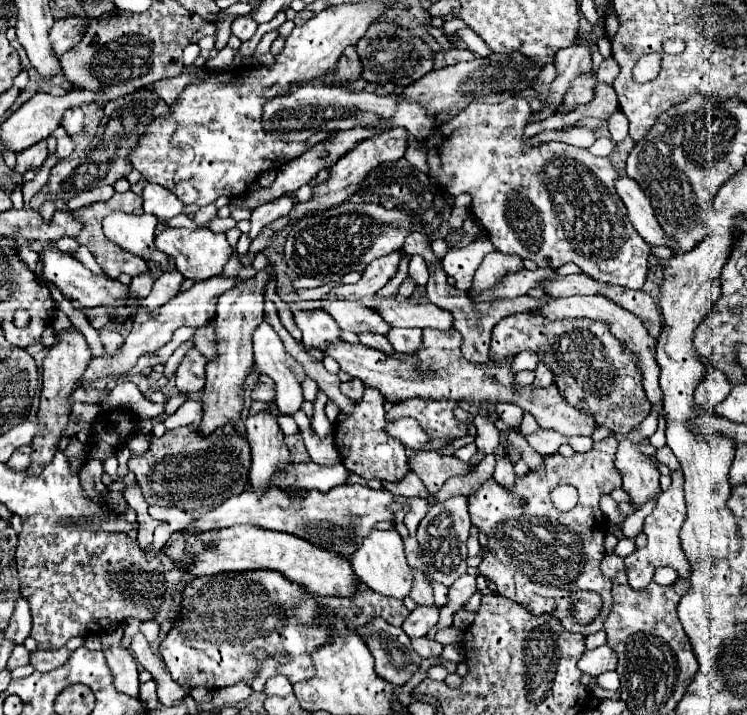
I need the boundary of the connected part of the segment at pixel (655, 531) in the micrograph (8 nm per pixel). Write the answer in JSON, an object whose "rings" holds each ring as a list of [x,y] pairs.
{"rings":[[[675,470],[671,474],[673,484],[669,486],[669,490],[659,494],[657,506],[653,508],[653,512],[645,518],[643,524],[643,532],[647,536],[647,544],[643,548],[639,548],[637,552],[633,552],[631,556],[625,558],[625,570],[629,576],[629,586],[635,590],[645,588],[651,580],[657,568],[661,566],[671,566],[677,570],[679,578],[689,578],[691,576],[691,564],[689,558],[681,546],[681,538],[679,538],[679,530],[685,522],[685,500],[683,500],[683,472]]]}

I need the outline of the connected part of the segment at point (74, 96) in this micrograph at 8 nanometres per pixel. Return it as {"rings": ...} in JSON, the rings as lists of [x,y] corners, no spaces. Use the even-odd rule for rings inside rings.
{"rings":[[[77,88],[69,90],[69,92],[63,94],[63,96],[53,96],[53,94],[45,94],[45,92],[41,94],[41,92],[37,92],[37,94],[33,94],[19,110],[15,110],[15,112],[1,124],[1,142],[3,142],[3,146],[11,148],[13,152],[21,152],[21,150],[29,148],[29,146],[33,146],[35,142],[39,142],[39,140],[51,136],[51,132],[61,124],[61,118],[63,118],[63,114],[65,114],[65,110],[69,110],[69,108],[73,108],[73,106],[81,106],[81,104],[93,102],[93,100],[95,100],[95,96],[93,96],[91,92],[87,92],[87,90],[77,90]]]}

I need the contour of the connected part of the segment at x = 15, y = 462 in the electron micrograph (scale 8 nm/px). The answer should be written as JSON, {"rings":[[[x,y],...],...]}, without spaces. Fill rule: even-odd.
{"rings":[[[21,446],[19,450],[15,450],[15,454],[9,458],[7,464],[15,470],[27,468],[31,464],[31,446]]]}

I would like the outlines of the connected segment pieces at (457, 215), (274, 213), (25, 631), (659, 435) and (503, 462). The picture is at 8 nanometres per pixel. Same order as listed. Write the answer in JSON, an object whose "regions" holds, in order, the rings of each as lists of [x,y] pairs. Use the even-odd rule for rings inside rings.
{"regions":[[[[453,208],[451,214],[447,216],[447,224],[455,232],[455,230],[461,230],[461,226],[467,218],[469,218],[469,208]]],[[[279,198],[275,202],[267,202],[267,204],[261,204],[257,206],[255,210],[251,210],[251,230],[249,230],[249,238],[253,240],[265,226],[269,226],[271,222],[275,222],[277,218],[283,218],[283,216],[289,216],[293,208],[293,202],[289,198]]],[[[19,596],[15,602],[15,612],[11,616],[11,622],[9,622],[5,634],[15,644],[23,644],[23,640],[29,636],[29,632],[31,632],[31,606],[29,606],[27,598]]],[[[659,416],[659,426],[657,426],[657,432],[649,438],[649,442],[651,442],[651,446],[655,446],[655,448],[661,448],[661,446],[665,446],[665,420]]],[[[499,444],[499,448],[495,450],[495,454],[497,454],[497,468],[495,468],[495,472],[493,472],[493,480],[499,482],[503,488],[511,490],[511,488],[515,486],[513,464],[509,462],[509,458],[505,458],[505,456],[501,454],[501,444]]]]}

